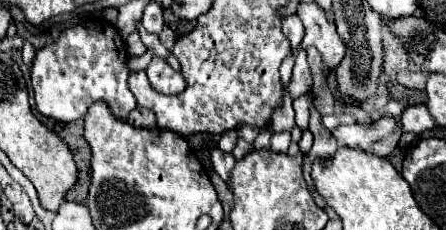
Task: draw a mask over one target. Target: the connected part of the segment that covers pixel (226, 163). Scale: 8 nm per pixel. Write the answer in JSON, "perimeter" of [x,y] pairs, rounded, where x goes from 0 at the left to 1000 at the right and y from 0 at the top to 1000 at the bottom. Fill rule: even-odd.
{"perimeter":[[[478,648],[473,657],[473,700],[478,700],[478,735],[487,743],[487,761],[513,796],[518,787],[518,743],[531,709],[531,691],[522,683],[522,665],[496,665],[491,648]]]}

